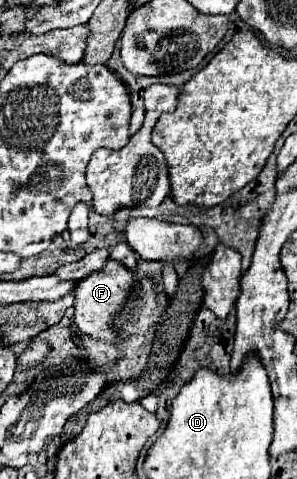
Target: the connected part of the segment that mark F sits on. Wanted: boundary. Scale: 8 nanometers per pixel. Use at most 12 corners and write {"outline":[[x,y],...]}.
{"outline":[[114,259],[80,279],[74,323],[118,341],[110,321],[136,277]]}

